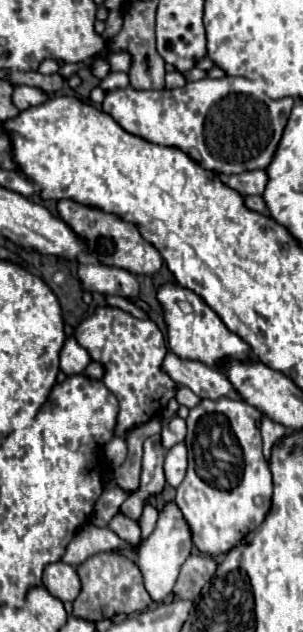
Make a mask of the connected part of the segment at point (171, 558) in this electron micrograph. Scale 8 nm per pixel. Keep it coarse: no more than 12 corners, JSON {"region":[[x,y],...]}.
{"region":[[168,501],[140,541],[140,573],[152,601],[172,593],[192,553],[190,527]]}

